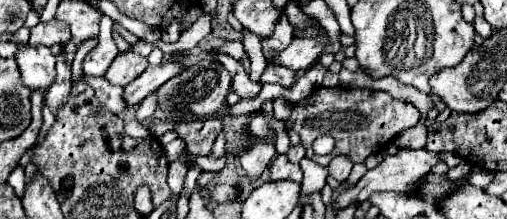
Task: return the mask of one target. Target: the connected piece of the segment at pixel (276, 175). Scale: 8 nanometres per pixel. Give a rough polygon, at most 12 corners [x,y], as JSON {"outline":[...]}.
{"outline":[[276,155],[270,163],[272,181],[300,183],[302,171],[286,155]]}

